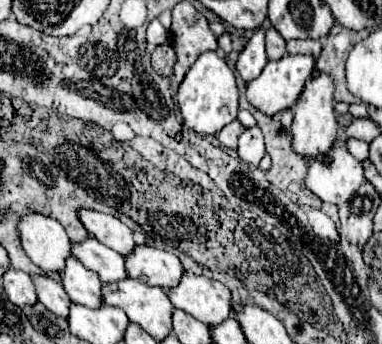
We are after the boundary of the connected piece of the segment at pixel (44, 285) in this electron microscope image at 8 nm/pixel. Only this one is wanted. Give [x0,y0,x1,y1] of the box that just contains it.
[33,275,71,319]

